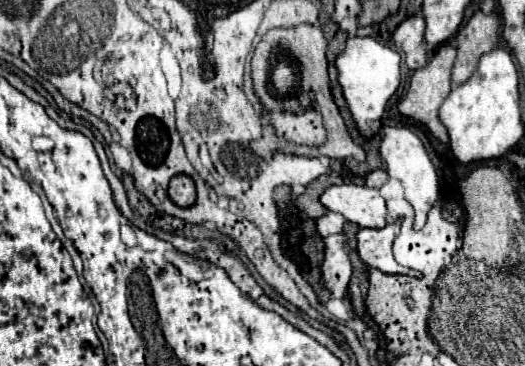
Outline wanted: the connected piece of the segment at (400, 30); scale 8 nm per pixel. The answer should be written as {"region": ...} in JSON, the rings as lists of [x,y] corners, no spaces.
{"region":[[[409,16],[393,32],[393,44],[405,52],[405,64],[411,70],[423,68],[427,64],[427,50],[425,50],[423,32],[425,32],[423,16]]]}

